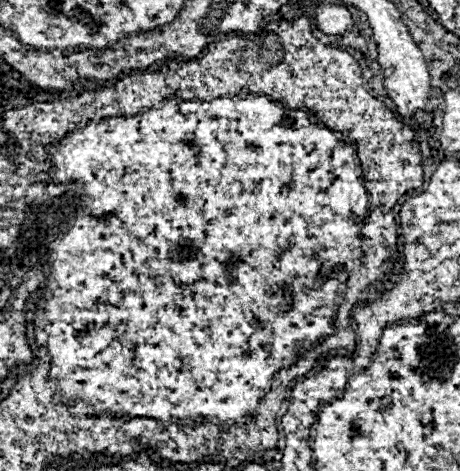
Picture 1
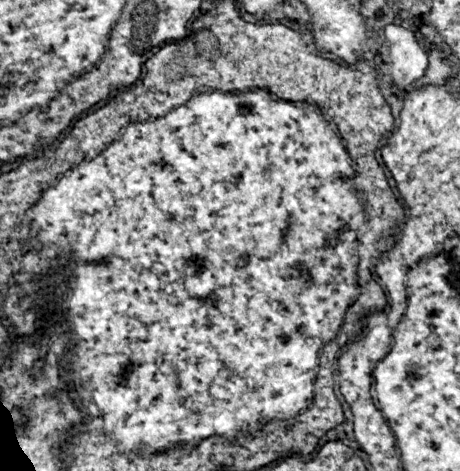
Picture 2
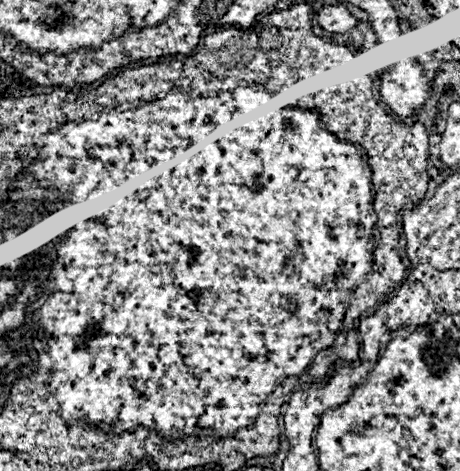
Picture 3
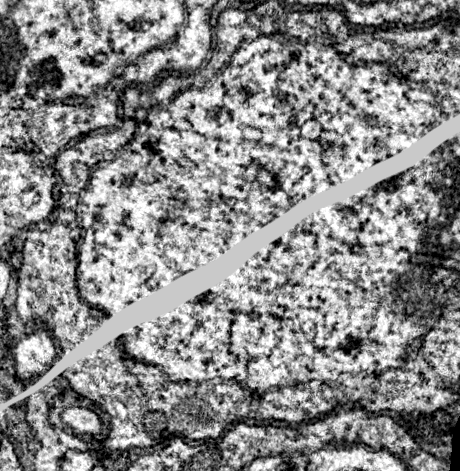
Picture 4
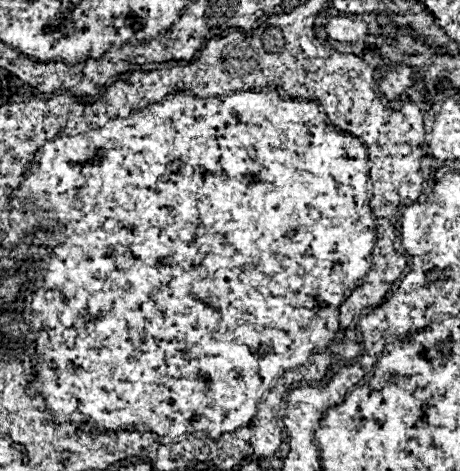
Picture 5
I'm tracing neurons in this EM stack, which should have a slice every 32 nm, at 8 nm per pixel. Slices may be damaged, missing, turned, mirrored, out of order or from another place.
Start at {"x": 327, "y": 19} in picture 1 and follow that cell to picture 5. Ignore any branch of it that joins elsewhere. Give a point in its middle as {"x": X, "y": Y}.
{"x": 343, "y": 29}

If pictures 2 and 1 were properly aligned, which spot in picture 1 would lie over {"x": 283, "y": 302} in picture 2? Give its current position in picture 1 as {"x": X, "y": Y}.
{"x": 257, "y": 316}

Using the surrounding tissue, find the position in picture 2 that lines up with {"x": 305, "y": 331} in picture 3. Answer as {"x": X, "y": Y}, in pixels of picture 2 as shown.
{"x": 325, "y": 293}

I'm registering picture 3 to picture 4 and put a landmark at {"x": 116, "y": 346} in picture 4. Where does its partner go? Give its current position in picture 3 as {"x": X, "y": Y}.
{"x": 329, "y": 117}

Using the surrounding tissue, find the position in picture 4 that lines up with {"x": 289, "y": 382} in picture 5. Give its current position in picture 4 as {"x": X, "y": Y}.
{"x": 197, "y": 76}

